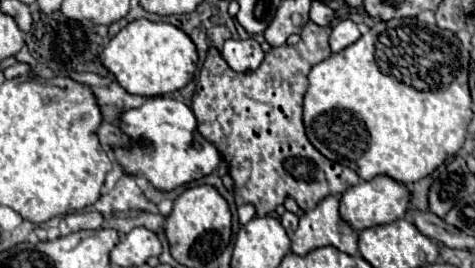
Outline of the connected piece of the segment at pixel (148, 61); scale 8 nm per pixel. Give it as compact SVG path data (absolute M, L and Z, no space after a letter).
M135 19L121 29L103 49L101 63L117 77L117 83L133 95L165 95L183 89L197 71L197 47L191 37L171 23L155 23L149 19Z

